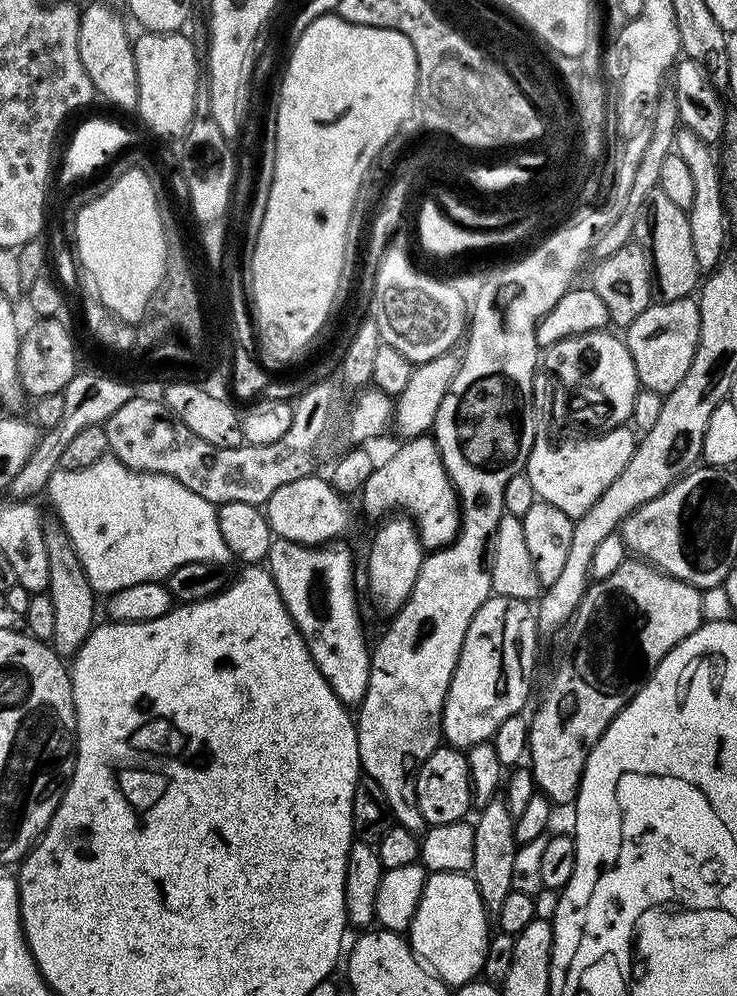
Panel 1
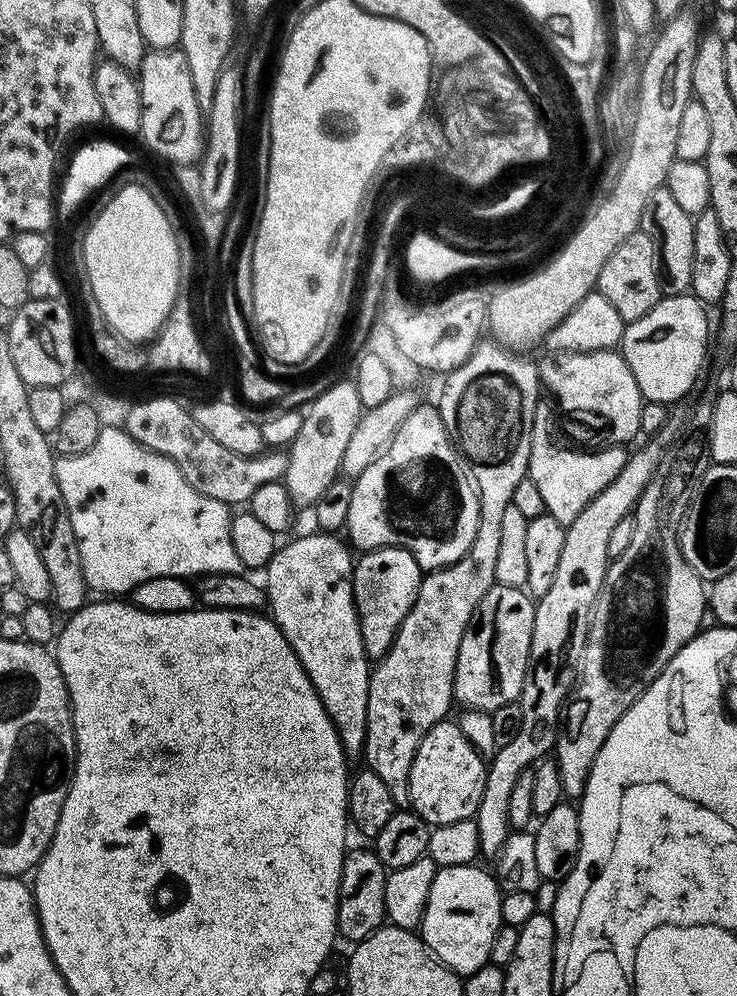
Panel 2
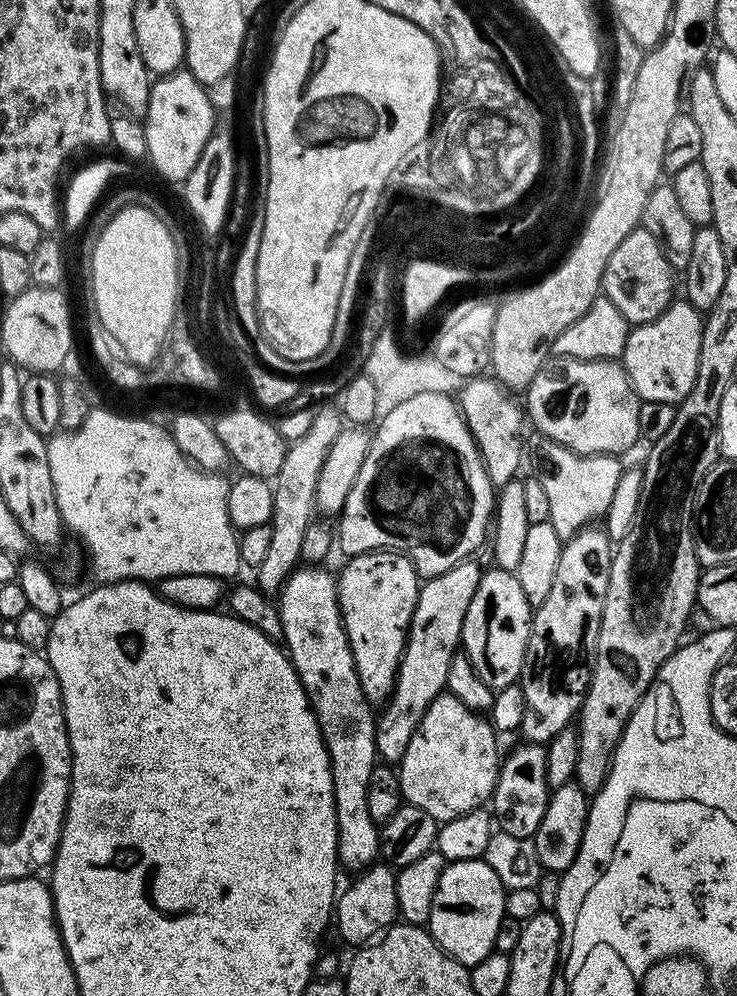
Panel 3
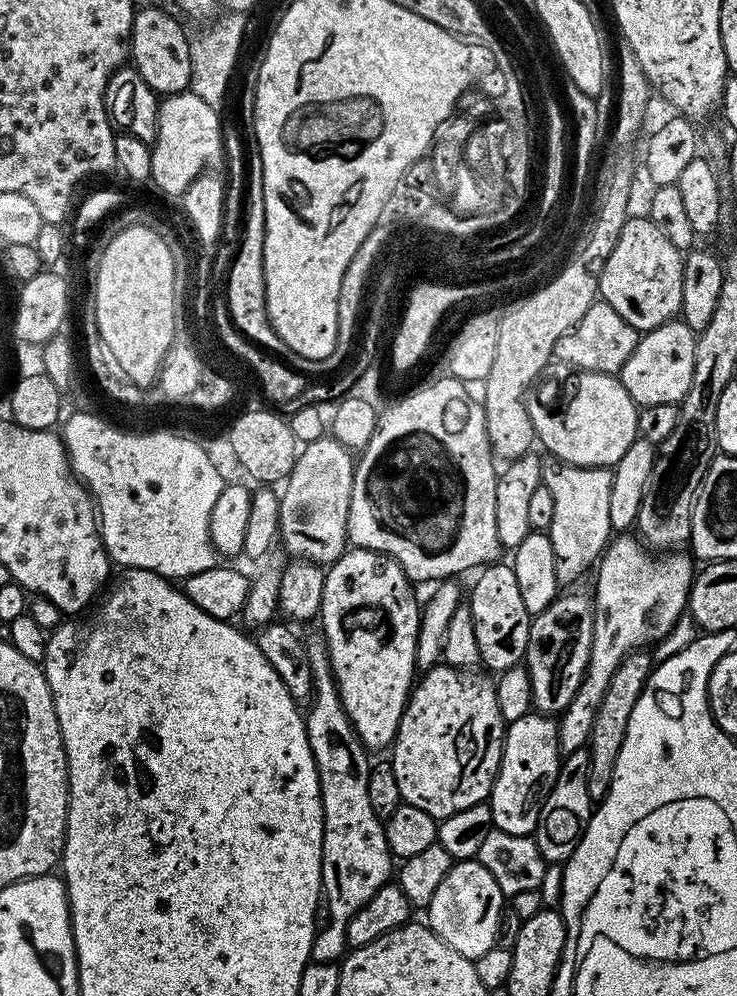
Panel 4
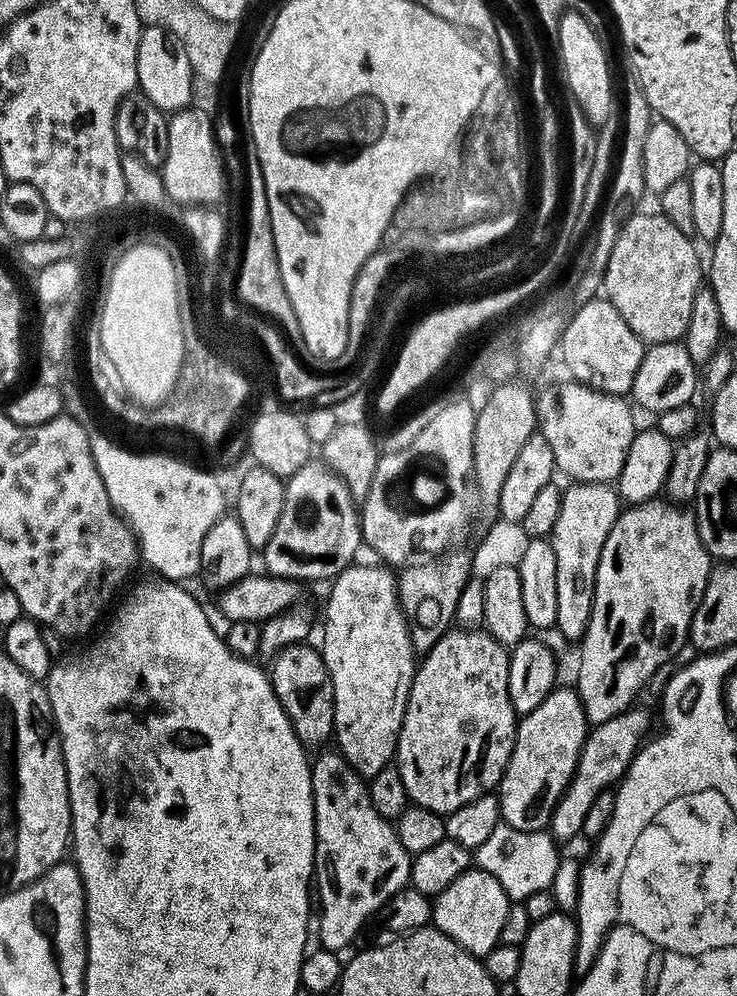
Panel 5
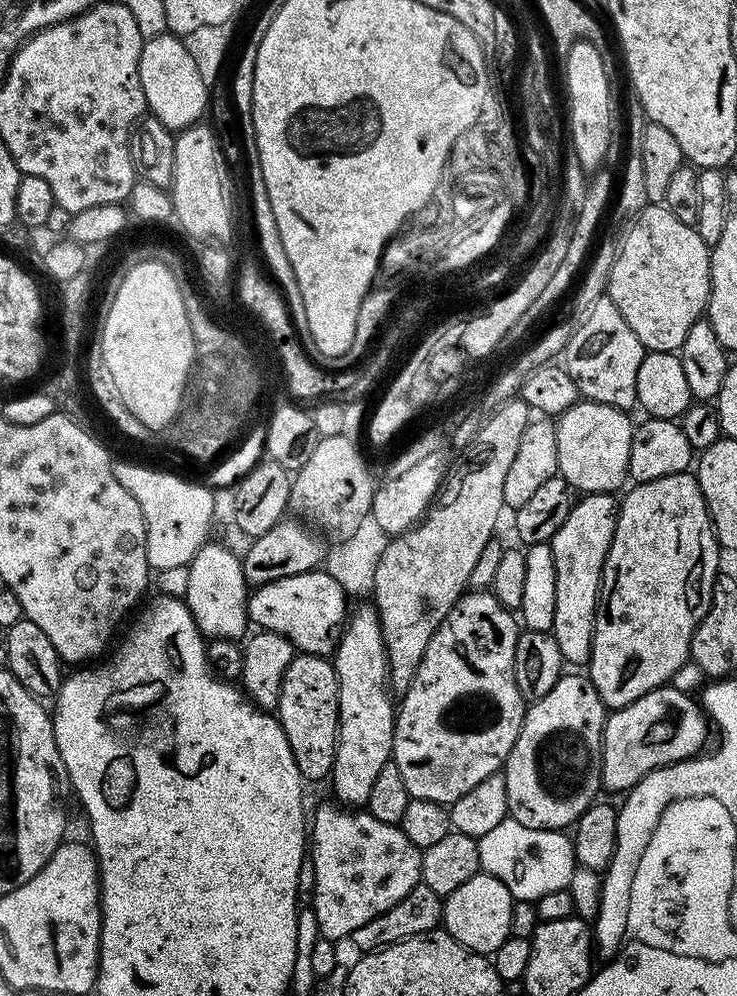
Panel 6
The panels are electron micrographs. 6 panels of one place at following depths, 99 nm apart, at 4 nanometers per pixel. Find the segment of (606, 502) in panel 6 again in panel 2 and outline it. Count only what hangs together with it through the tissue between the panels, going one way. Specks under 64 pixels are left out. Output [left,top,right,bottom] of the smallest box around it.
[528,427,629,526]

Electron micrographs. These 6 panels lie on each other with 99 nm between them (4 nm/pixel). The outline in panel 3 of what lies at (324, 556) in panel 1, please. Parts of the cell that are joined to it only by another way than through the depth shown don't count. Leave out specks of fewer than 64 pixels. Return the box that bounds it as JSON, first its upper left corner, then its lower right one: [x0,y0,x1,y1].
[278,567,380,870]

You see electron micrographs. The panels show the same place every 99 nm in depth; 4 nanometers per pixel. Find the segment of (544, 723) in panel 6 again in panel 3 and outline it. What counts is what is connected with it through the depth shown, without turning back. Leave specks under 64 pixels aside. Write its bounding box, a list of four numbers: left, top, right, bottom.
[490,742,550,838]

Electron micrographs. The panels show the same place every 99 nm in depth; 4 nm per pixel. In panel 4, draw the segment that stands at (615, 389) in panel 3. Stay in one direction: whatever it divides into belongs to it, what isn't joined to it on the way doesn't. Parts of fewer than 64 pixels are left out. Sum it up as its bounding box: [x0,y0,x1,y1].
[528,372,638,469]

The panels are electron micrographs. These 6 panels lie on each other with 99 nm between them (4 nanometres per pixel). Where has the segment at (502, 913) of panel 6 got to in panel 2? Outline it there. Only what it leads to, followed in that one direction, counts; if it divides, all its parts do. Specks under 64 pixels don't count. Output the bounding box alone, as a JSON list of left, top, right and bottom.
[418,863,502,978]

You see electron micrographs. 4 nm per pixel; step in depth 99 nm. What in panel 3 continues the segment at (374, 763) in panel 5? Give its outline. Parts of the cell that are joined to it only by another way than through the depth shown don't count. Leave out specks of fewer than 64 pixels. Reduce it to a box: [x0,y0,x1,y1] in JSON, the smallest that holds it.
[336,550,421,706]

